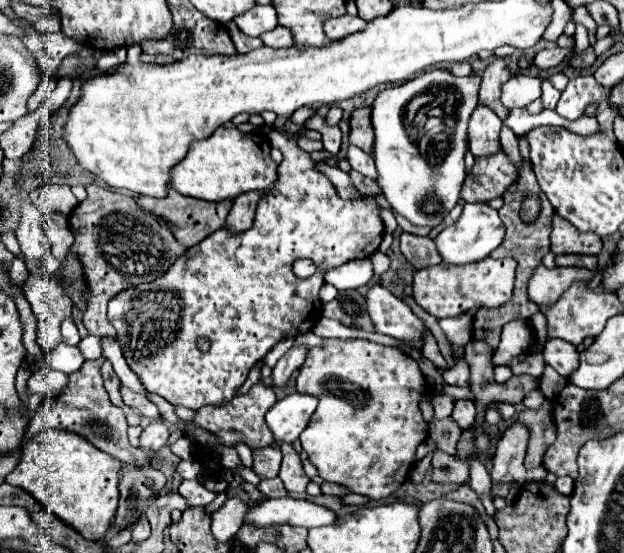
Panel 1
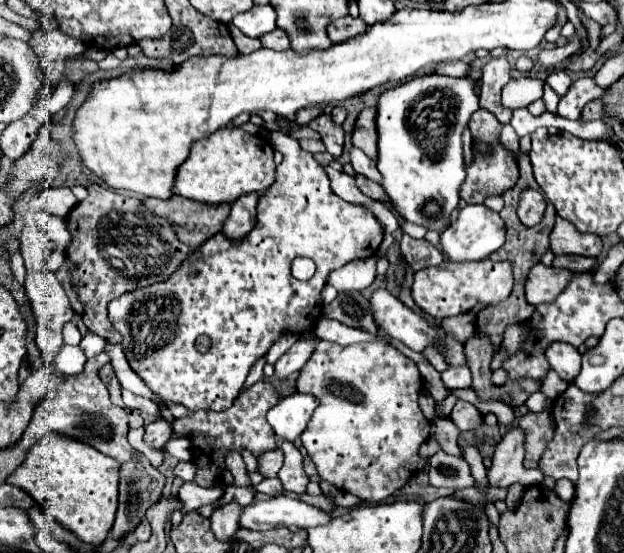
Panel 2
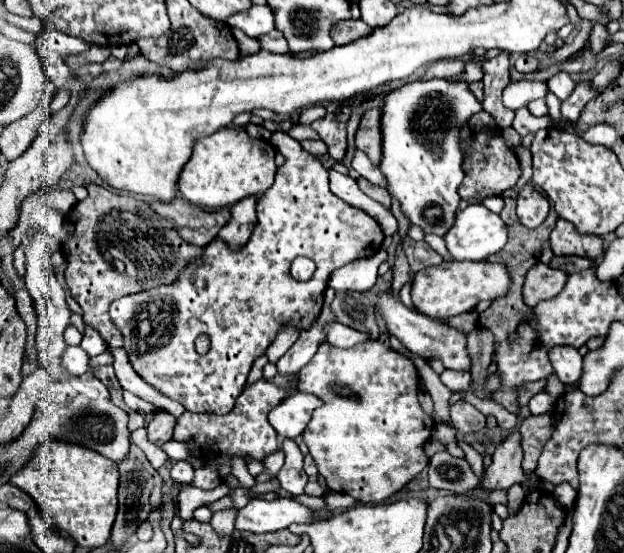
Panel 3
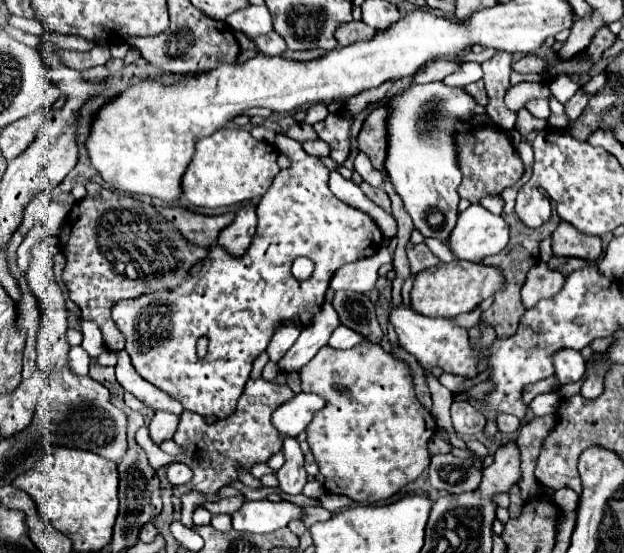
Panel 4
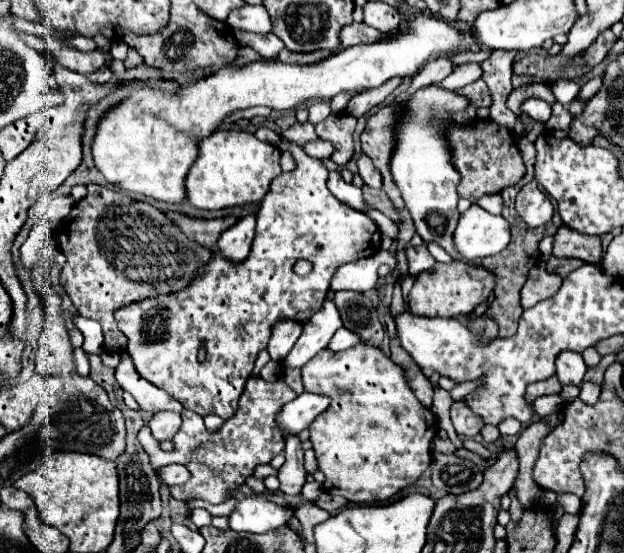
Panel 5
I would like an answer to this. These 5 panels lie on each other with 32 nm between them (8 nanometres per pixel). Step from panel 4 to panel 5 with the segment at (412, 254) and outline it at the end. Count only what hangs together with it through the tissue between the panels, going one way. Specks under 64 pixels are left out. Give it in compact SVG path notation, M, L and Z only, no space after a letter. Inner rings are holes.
M422 244L422 246L408 246L406 248L406 254L408 254L408 270L410 270L410 274L412 276L416 276L416 274L420 274L420 272L424 272L424 270L430 270L434 264L436 264L436 260L434 260L434 256L428 252L428 248L426 248L426 244Z

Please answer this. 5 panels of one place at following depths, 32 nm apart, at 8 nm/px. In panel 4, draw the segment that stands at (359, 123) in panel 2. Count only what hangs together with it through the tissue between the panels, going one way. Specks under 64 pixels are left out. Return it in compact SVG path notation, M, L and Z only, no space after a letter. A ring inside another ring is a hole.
M378 106L374 108L364 124L362 124L362 130L358 134L358 148L372 160L372 164L384 172L382 164L384 164L384 158L386 158L386 108L384 106Z

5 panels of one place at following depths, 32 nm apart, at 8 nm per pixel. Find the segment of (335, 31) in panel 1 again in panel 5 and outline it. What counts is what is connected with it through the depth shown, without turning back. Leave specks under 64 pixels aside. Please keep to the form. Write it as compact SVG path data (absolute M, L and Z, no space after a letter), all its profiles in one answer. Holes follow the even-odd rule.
M352 22L340 30L340 44L344 48L354 46L354 44L368 44L380 40L380 32L364 22Z

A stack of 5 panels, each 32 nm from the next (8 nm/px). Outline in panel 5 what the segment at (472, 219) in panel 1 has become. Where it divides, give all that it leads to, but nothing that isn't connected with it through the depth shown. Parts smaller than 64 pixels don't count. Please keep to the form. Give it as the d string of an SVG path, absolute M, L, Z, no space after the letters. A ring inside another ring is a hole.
M472 204L458 220L454 244L462 258L478 262L484 256L502 252L510 242L510 224L502 216L494 216Z

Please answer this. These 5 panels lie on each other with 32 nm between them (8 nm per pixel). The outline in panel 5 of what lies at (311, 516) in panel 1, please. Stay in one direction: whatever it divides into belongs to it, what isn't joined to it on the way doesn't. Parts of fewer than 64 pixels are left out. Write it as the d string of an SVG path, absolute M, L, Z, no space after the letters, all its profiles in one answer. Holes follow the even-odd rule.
M242 498L230 514L230 528L236 532L266 534L288 524L296 516L294 506L278 506L270 500Z

